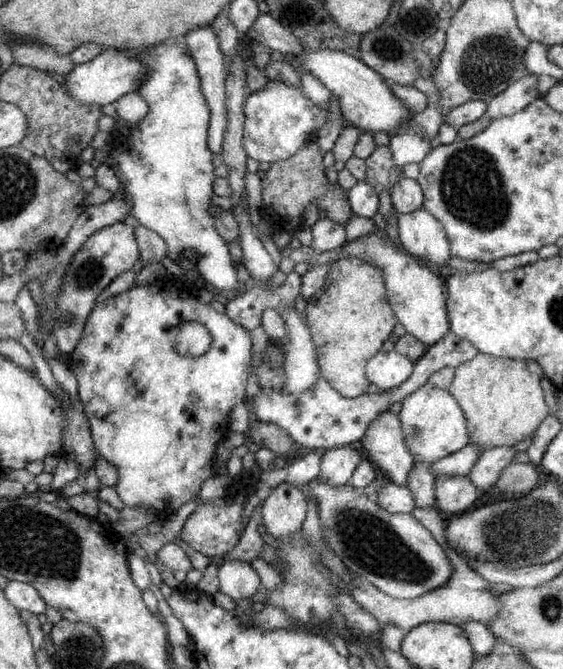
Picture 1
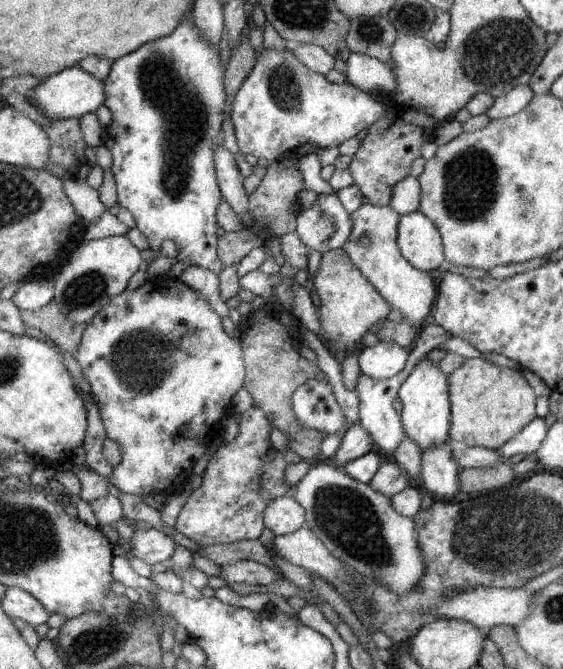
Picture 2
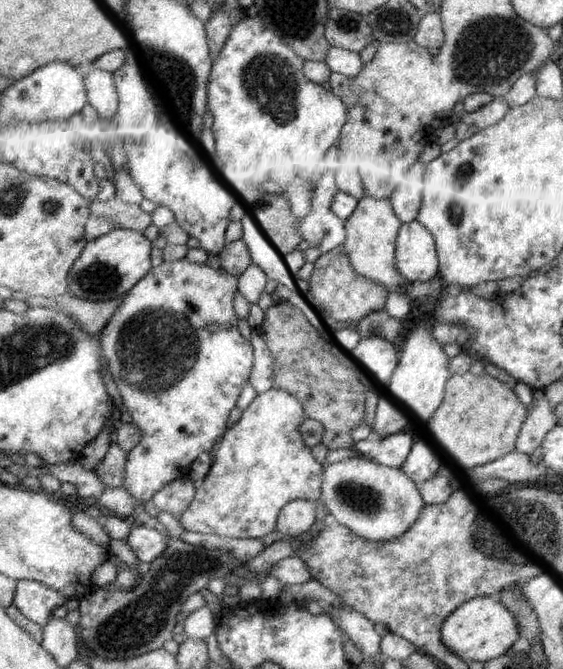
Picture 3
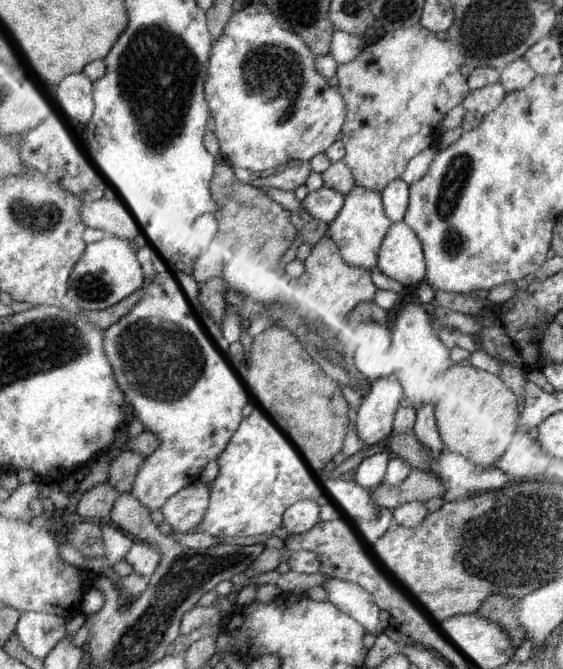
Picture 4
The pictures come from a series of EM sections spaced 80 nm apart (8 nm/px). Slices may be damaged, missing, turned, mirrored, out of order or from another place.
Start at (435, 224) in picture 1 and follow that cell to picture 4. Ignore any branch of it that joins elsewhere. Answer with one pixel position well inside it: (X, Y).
(403, 258)

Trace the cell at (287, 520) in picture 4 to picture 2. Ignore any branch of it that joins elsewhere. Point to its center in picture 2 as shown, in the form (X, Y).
(286, 515)

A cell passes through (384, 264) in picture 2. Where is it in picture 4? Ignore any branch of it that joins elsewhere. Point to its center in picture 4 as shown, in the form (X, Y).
(362, 227)

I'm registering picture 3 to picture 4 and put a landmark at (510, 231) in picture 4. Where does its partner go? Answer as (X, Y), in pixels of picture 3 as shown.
(521, 227)

